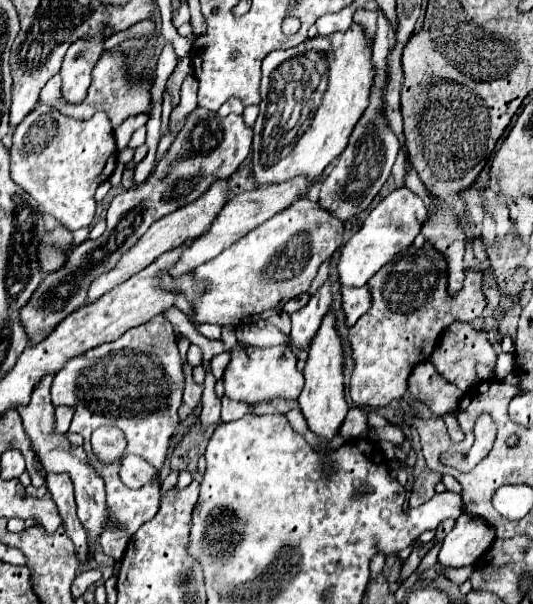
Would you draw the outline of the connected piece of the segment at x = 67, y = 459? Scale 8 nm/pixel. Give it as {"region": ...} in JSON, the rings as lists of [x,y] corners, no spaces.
{"region":[[[47,374],[45,378],[41,378],[41,382],[33,388],[33,398],[29,400],[29,404],[21,406],[19,416],[23,420],[23,428],[27,432],[27,436],[31,438],[31,446],[33,450],[39,454],[43,466],[47,472],[67,472],[73,480],[75,486],[75,500],[77,500],[77,514],[81,524],[85,526],[85,530],[89,532],[89,554],[93,554],[93,544],[95,538],[101,534],[101,528],[107,520],[107,506],[105,506],[105,484],[103,480],[95,474],[95,470],[89,466],[87,454],[83,452],[83,448],[73,448],[69,444],[69,440],[65,438],[65,434],[53,434],[53,422],[55,422],[55,408],[51,404],[49,398],[49,386],[51,386],[53,376]]]}

